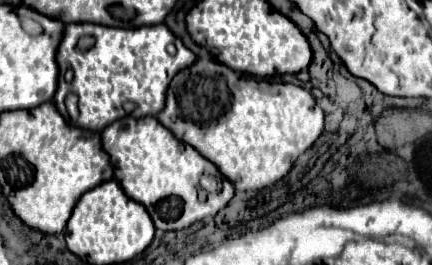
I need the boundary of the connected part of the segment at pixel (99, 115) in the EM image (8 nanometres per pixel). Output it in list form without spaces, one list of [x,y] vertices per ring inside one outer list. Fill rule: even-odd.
[[[67,24],[65,36],[59,44],[59,90],[55,94],[55,106],[65,116],[65,96],[75,92],[79,96],[79,118],[75,126],[101,132],[111,122],[131,116],[155,116],[163,110],[165,92],[169,80],[183,68],[189,68],[197,56],[163,24],[143,28],[111,28],[103,24]],[[91,36],[95,44],[87,50],[79,50],[79,38]],[[65,70],[73,70],[73,82],[65,82]]]

